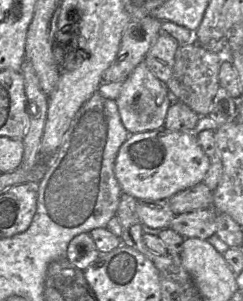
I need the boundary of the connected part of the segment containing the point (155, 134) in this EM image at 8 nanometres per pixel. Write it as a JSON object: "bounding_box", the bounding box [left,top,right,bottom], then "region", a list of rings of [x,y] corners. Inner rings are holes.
{"bounding_box":[114,128,210,201],"region":[[[166,128],[130,134],[115,159],[114,173],[122,192],[137,201],[168,200],[174,194],[203,182],[210,161],[197,141],[197,134]]]}

